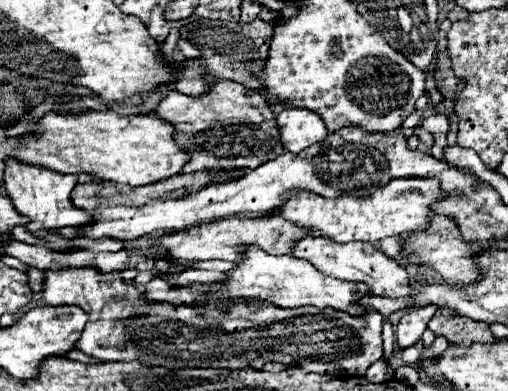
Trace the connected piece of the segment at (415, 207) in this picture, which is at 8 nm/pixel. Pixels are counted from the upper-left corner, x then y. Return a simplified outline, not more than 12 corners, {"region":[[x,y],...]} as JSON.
{"region":[[439,181],[365,197],[291,191],[283,219],[337,243],[425,229]]}

